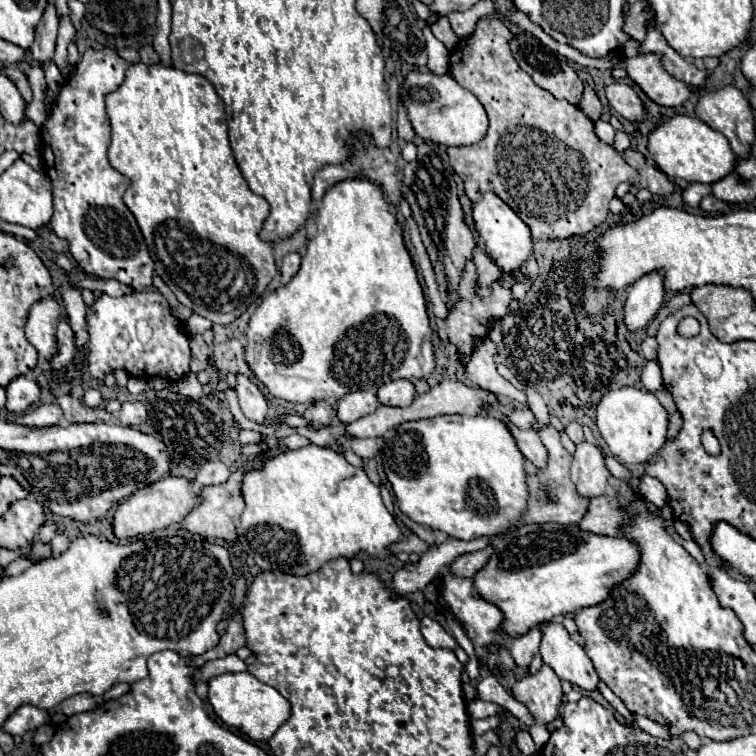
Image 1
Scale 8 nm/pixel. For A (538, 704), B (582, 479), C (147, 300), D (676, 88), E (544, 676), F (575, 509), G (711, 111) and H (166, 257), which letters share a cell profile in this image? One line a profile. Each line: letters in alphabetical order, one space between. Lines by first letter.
A E
B
C
D
F
G
H

